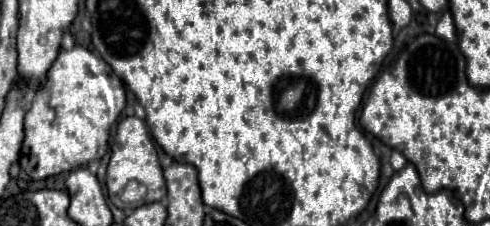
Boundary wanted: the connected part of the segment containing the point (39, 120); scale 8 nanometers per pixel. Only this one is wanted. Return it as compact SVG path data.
M81 45L71 51L61 49L25 113L25 141L19 165L37 181L101 159L107 153L109 129L123 107L123 83L99 55Z

